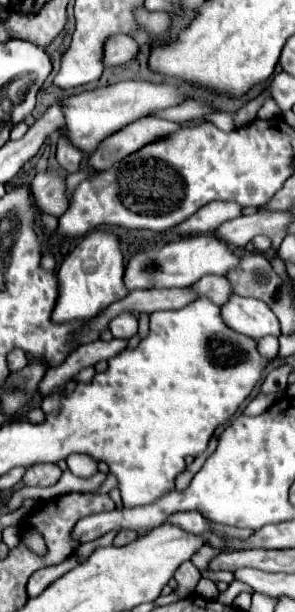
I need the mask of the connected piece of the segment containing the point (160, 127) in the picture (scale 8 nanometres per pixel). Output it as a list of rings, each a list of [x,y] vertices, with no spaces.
[[[156,116],[136,120],[134,124],[128,124],[126,128],[102,140],[102,144],[98,144],[98,148],[88,156],[88,164],[94,172],[104,172],[112,168],[112,164],[116,164],[118,160],[130,156],[132,152],[138,152],[146,144],[152,144],[160,138],[170,136],[180,128],[182,128],[180,124],[168,122]]]

